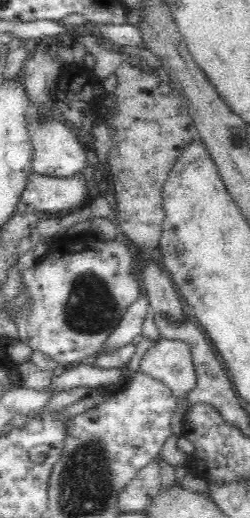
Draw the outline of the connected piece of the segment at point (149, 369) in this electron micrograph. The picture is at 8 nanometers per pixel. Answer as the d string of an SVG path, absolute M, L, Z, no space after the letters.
M161 338L153 342L153 345L146 350L145 356L141 358L139 370L148 376L163 382L163 384L167 385L167 387L173 391L173 395L175 395L178 401L178 408L173 413L173 418L171 418L171 429L173 430L172 434L179 438L182 429L181 422L185 420L183 416L185 416L185 413L188 411L186 409L186 404L184 404L184 400L182 399L188 394L188 391L191 391L196 386L197 383L189 345L183 343L183 341Z

